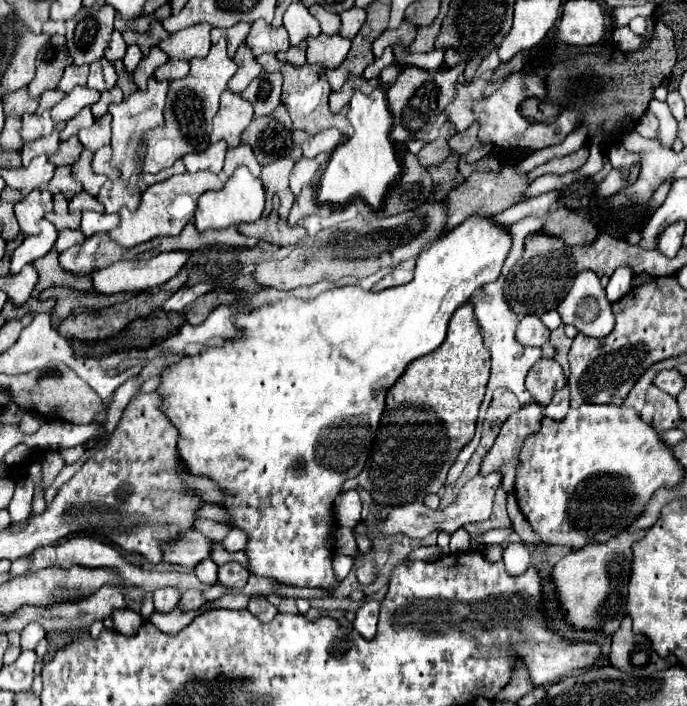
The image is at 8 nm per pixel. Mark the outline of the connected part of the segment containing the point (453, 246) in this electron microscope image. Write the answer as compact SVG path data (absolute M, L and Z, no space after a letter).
M488 217L466 219L456 229L438 237L436 243L432 243L428 249L424 249L418 255L416 275L406 285L390 287L380 293L360 289L358 285L348 285L348 287L328 289L310 301L286 297L280 301L264 303L250 313L238 313L234 317L234 325L236 325L238 333L236 333L236 337L228 339L224 345L206 345L200 353L186 355L184 359L180 359L172 365L166 365L160 371L160 385L158 385L156 393L162 397L164 415L178 429L178 443L176 443L178 457L184 461L184 465L188 467L188 471L192 475L202 475L202 477L216 481L216 485L226 493L226 499L222 501L222 505L230 515L230 525L244 529L244 533L248 537L244 553L248 555L248 571L252 575L272 577L280 583L294 585L294 587L330 587L330 585L334 585L334 571L332 571L334 545L332 543L336 537L338 523L336 523L336 517L332 515L332 503L334 503L336 495L342 491L344 481L360 475L360 471L368 459L376 429L378 429L382 413L384 413L388 389L396 383L396 379L400 379L400 375L406 371L406 367L414 359L420 359L426 353L430 353L442 345L442 341L446 339L446 327L448 327L452 313L460 305L464 305L478 287L482 287L490 281L496 281L500 277L502 263L510 251L510 245L512 245L510 235L502 227L492 223Z

